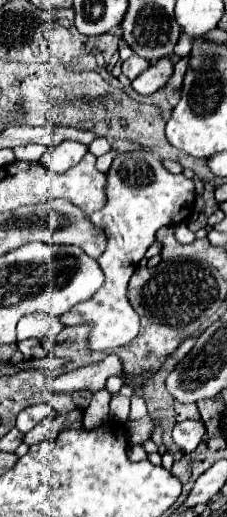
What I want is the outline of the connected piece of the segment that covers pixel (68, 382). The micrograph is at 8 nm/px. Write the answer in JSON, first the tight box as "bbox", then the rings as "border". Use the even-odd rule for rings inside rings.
{"bbox":[50,355,144,399],"border":[[[108,355],[100,363],[92,363],[88,367],[64,373],[64,375],[56,377],[50,385],[52,385],[52,391],[58,391],[58,393],[74,393],[74,391],[80,391],[80,389],[88,389],[88,391],[96,393],[96,391],[104,389],[106,379],[112,377],[112,375],[120,377],[128,387],[134,389],[134,395],[144,399],[144,389],[124,375],[122,361],[120,361],[118,355]]]}

